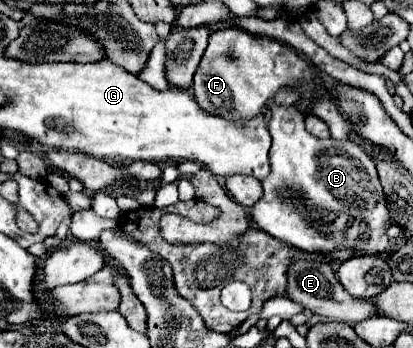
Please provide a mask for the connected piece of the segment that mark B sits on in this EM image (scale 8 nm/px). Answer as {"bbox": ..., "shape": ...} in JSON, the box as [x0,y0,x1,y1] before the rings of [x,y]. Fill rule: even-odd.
{"bbox":[249,99,391,261],"shape":[[[273,99],[267,101],[267,109],[271,111],[269,133],[273,137],[273,145],[269,151],[271,173],[265,177],[263,183],[263,197],[251,207],[249,215],[255,225],[269,233],[271,237],[289,243],[307,253],[321,253],[337,257],[345,261],[357,255],[381,255],[389,249],[391,239],[387,237],[387,229],[391,227],[389,209],[385,201],[383,187],[379,183],[375,163],[371,157],[355,143],[355,141],[337,141],[317,139],[305,129],[305,115],[295,105],[273,105]],[[341,215],[341,231],[329,231],[333,219]]]}

